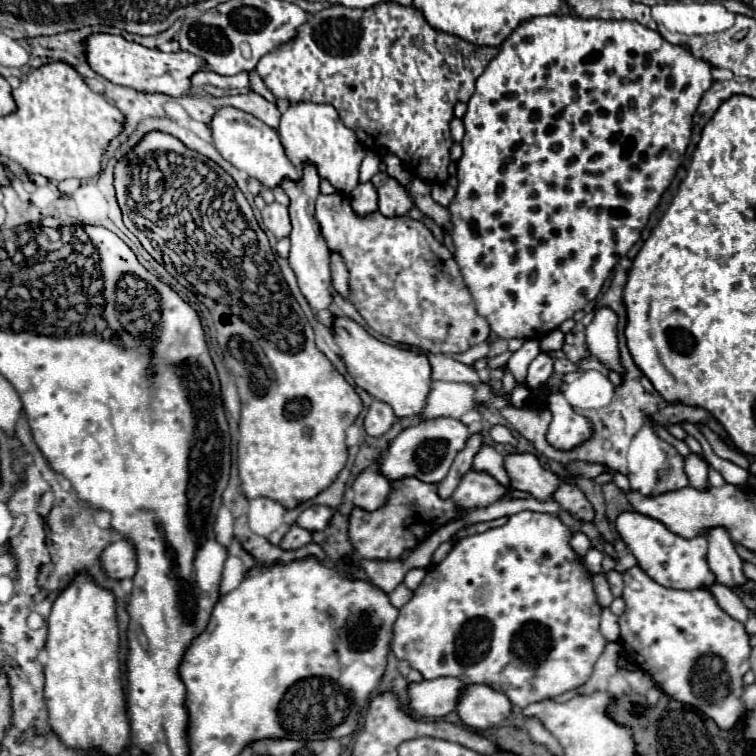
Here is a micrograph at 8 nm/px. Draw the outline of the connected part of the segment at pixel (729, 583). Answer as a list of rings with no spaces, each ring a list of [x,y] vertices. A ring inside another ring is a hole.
[[[710,529],[706,531],[708,537],[708,565],[716,579],[716,583],[726,585],[730,589],[744,587],[746,575],[742,571],[742,559],[738,557],[734,543],[726,529]]]

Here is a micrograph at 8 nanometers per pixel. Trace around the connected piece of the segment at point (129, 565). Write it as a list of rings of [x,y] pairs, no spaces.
[[[128,539],[108,545],[102,553],[102,567],[112,579],[126,579],[136,575],[136,551]]]

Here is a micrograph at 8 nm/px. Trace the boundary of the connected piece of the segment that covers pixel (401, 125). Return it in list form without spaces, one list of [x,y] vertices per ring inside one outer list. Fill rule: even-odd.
[[[332,5],[310,15],[298,37],[290,45],[262,57],[256,71],[276,99],[288,105],[330,103],[368,151],[396,155],[412,175],[430,175],[430,181],[436,181],[436,175],[448,175],[450,147],[454,143],[450,135],[454,105],[458,101],[468,103],[476,79],[496,55],[498,47],[476,47],[456,35],[434,29],[416,9],[402,5],[374,5],[370,9]]]

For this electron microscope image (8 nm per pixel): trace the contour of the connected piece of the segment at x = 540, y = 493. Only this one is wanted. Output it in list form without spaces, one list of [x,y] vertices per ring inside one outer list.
[[[514,453],[504,459],[506,471],[510,475],[510,485],[516,491],[524,491],[538,501],[548,501],[560,487],[560,477],[546,471],[536,455]]]

